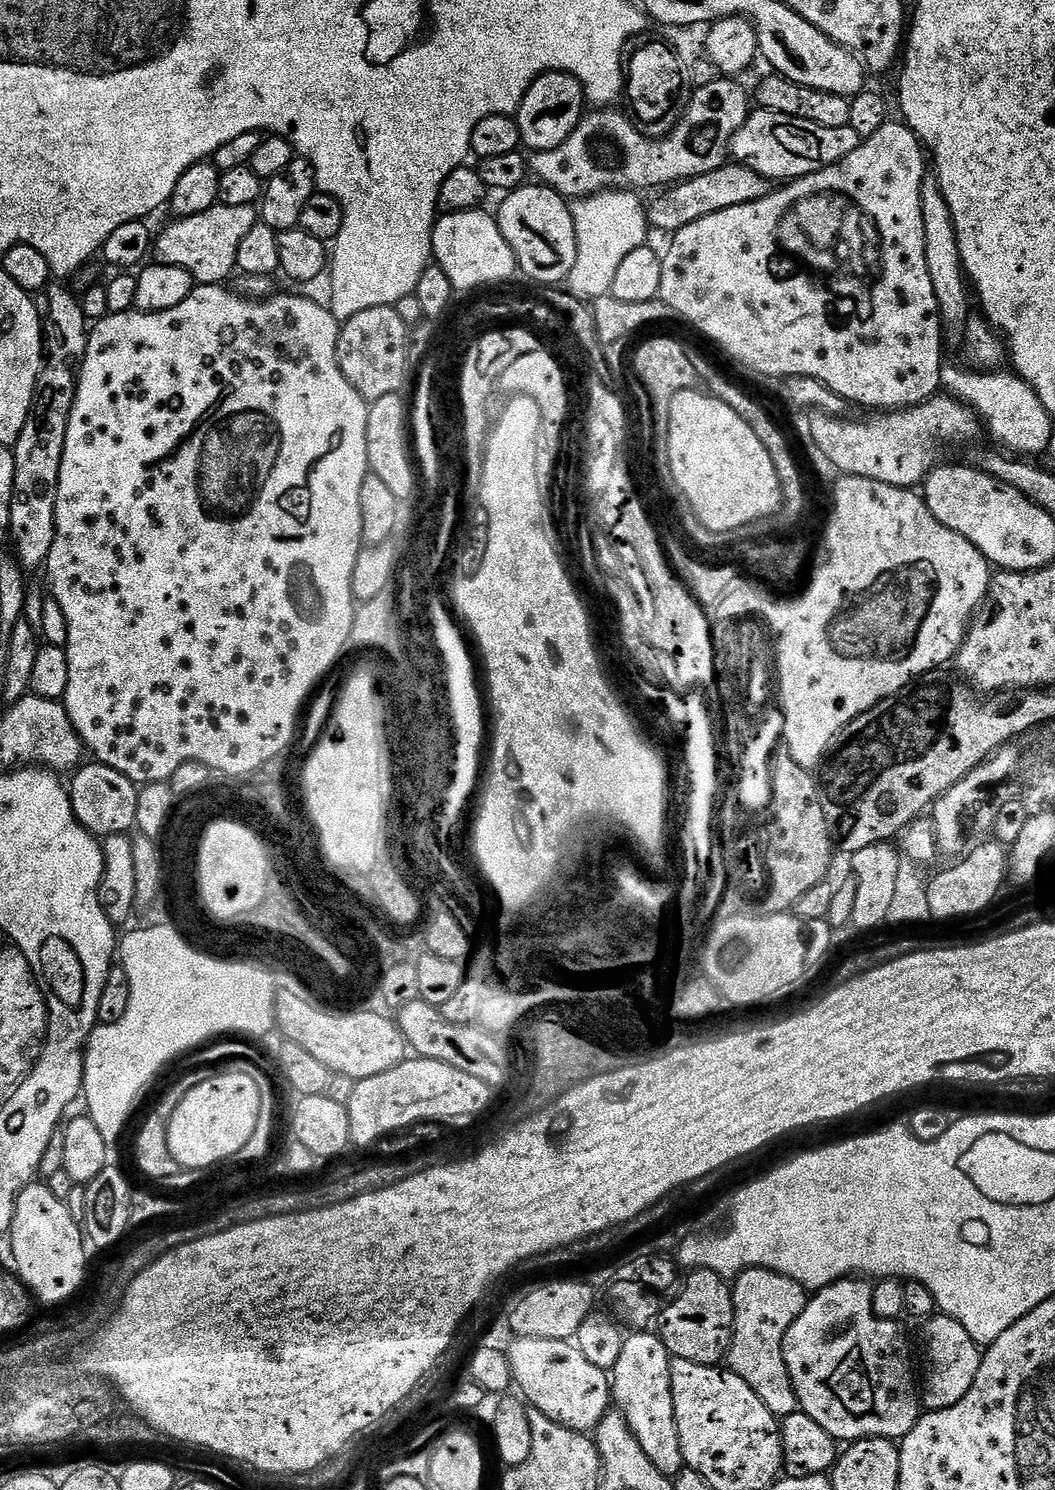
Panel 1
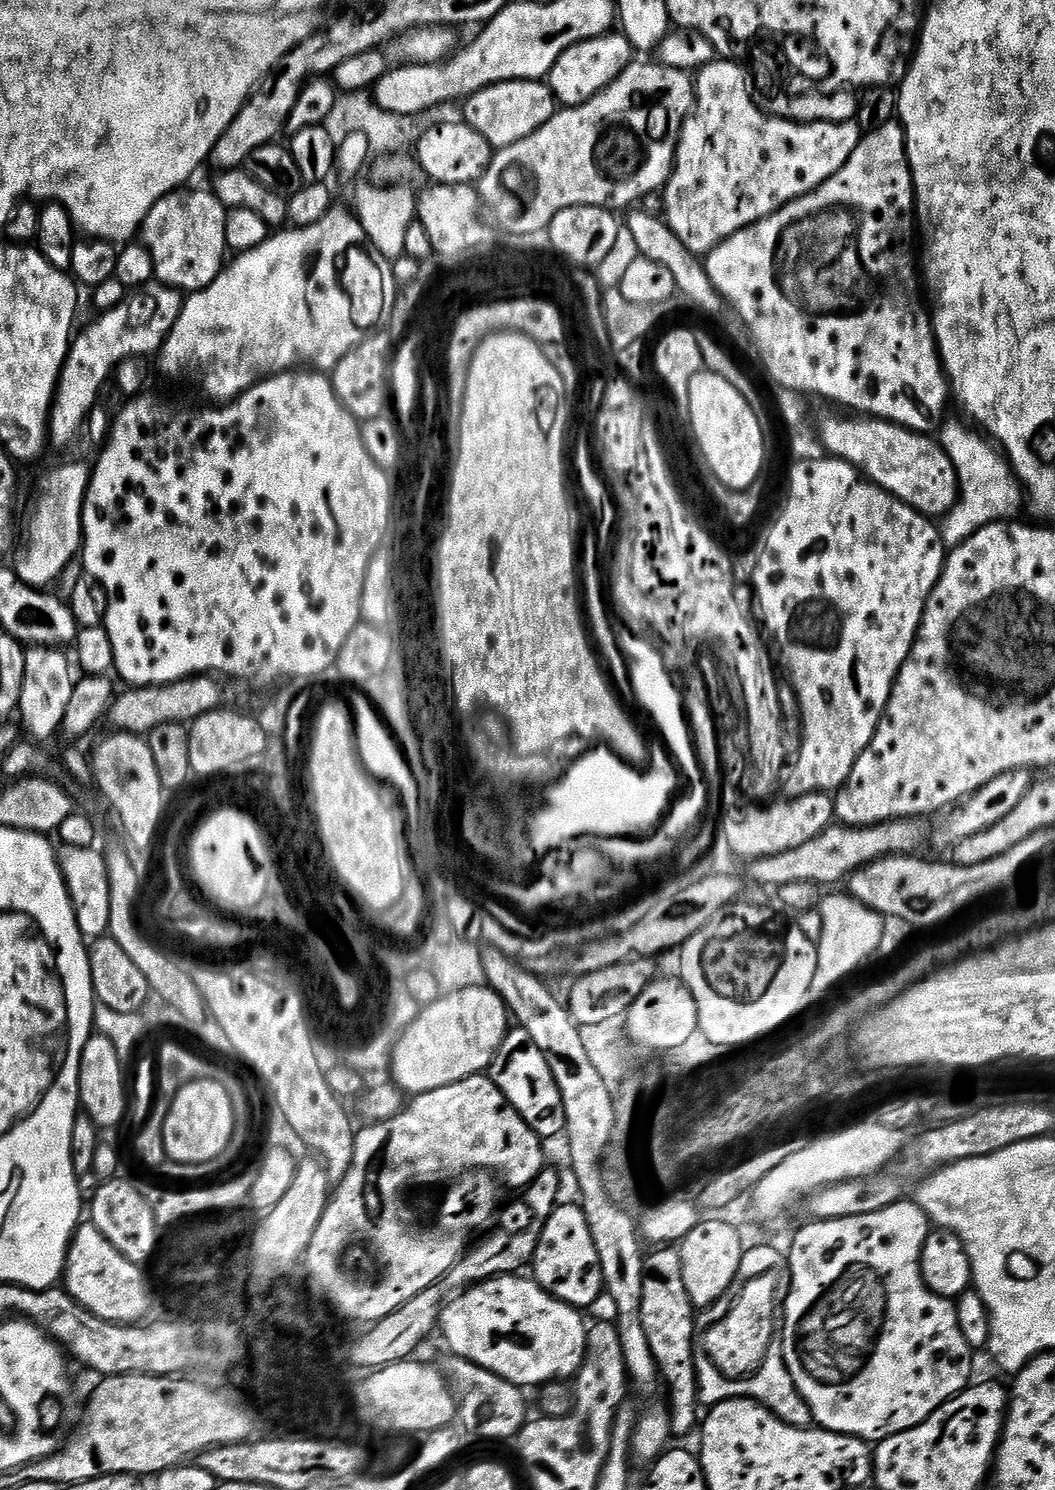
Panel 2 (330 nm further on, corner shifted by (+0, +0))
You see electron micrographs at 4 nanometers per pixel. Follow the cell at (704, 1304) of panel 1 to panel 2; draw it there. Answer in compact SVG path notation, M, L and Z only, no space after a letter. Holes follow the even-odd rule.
M720 1220L697 1223L690 1234L679 1241L678 1251L682 1258L682 1282L686 1282L686 1294L697 1309L716 1304L737 1283L738 1266L742 1266L746 1241L736 1228Z

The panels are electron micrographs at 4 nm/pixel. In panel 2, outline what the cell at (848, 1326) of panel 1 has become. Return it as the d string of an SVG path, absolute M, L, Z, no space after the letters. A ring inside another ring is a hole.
M908 1198L886 1206L882 1210L874 1210L870 1214L858 1214L837 1220L812 1220L805 1228L797 1230L796 1237L792 1240L792 1249L786 1252L790 1287L782 1300L782 1343L786 1366L794 1378L794 1386L798 1386L802 1398L810 1406L813 1421L819 1427L830 1432L839 1432L841 1436L857 1436L859 1440L879 1442L887 1436L905 1432L926 1422L930 1414L937 1412L946 1401L953 1400L969 1387L971 1380L968 1379L972 1376L974 1350L968 1345L966 1338L962 1338L956 1305L949 1297L931 1292L922 1278L920 1259L922 1246L926 1242L929 1231L928 1215L920 1209L919 1204Z

